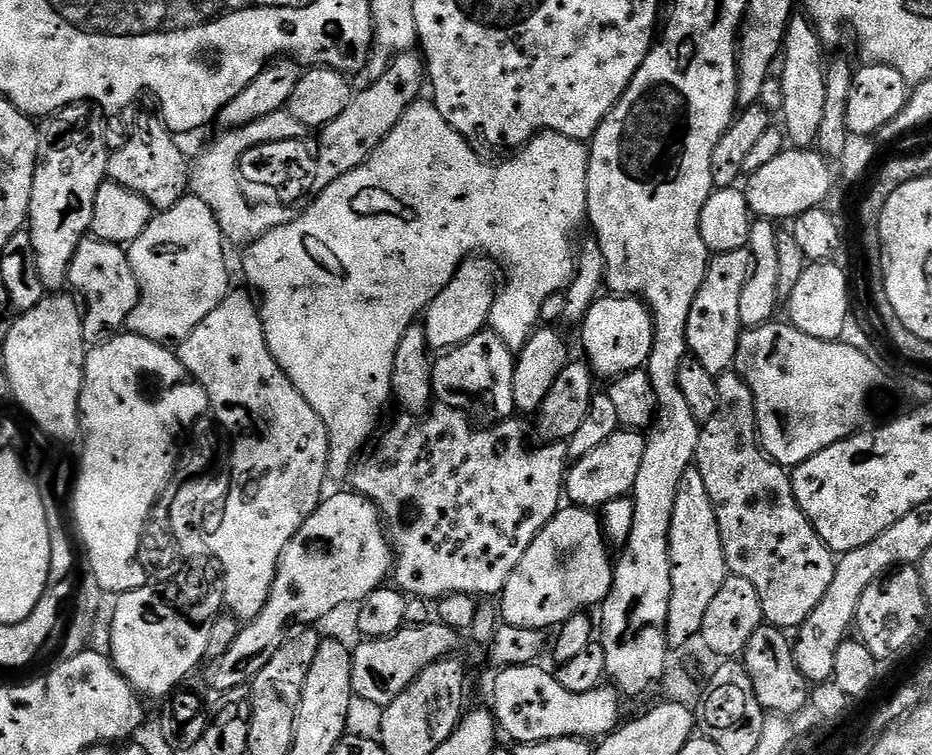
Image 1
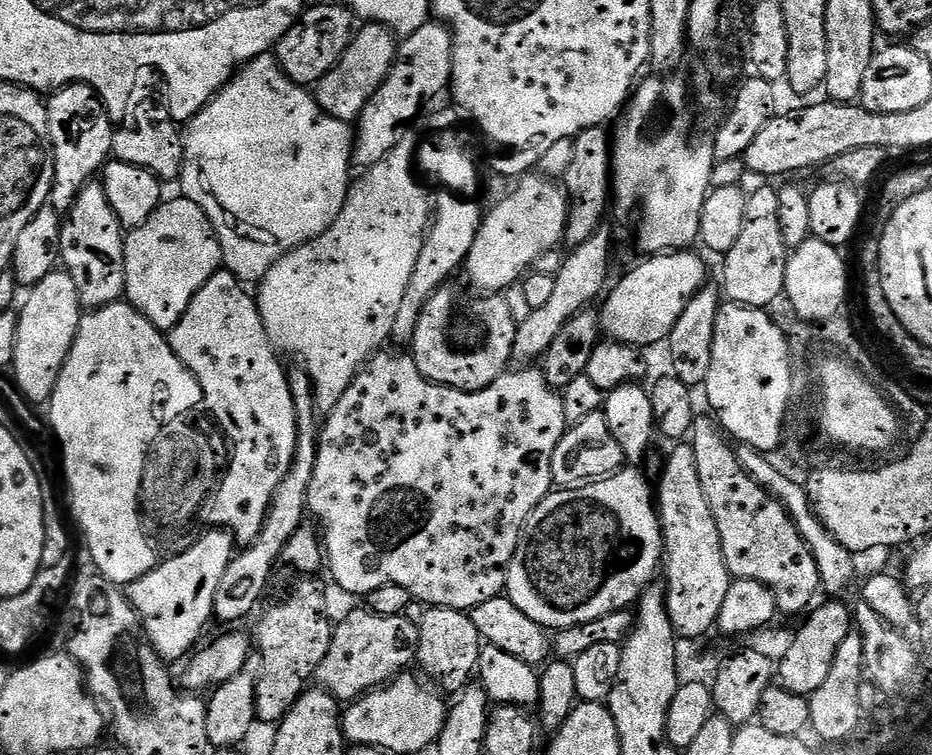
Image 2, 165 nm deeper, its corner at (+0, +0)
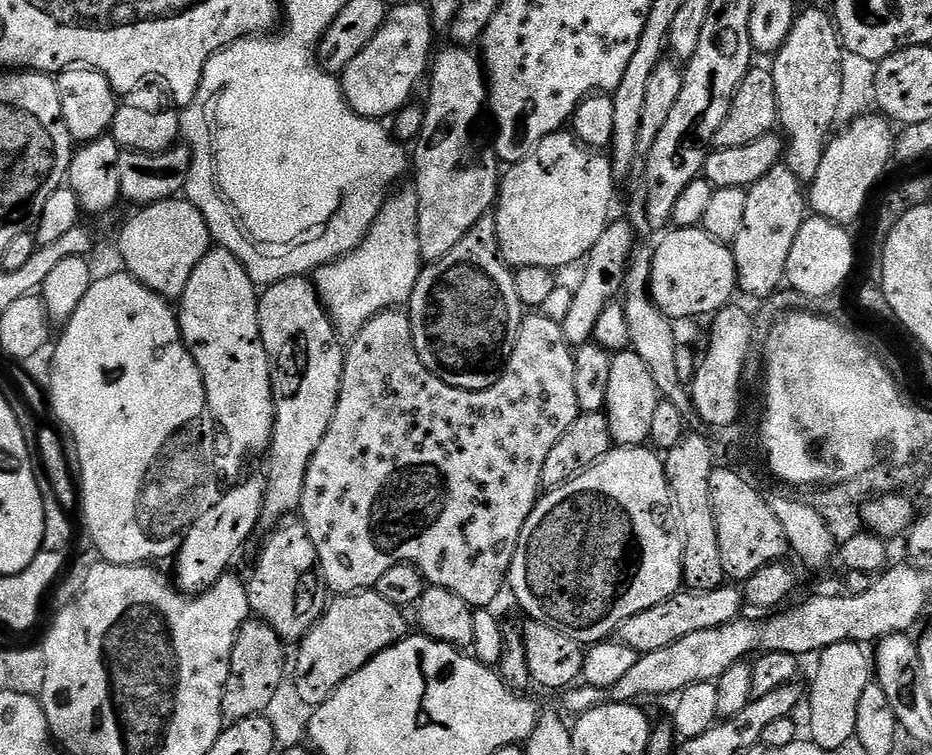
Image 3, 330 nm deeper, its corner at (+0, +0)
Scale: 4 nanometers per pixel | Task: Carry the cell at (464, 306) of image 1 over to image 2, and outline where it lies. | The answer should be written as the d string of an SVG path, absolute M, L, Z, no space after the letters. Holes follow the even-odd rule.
M536 175L519 177L515 181L516 189L502 197L489 212L487 209L481 219L466 261L468 280L477 288L477 293L503 293L503 288L510 287L516 279L517 283L539 256L546 255L556 243L563 241L568 221L568 194L555 179Z

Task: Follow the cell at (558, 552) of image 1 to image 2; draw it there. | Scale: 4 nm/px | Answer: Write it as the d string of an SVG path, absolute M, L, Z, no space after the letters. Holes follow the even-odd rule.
M625 466L613 476L606 476L603 480L594 480L579 486L564 486L559 490L553 490L534 510L534 514L530 514L524 532L520 536L518 550L508 567L506 585L508 599L514 602L514 606L518 606L518 610L522 610L522 614L526 614L526 618L534 618L534 622L538 622L546 630L559 630L578 626L582 622L594 622L594 618L602 618L602 614L610 614L623 608L631 609L639 601L640 595L646 591L649 584L657 579L662 568L664 533L660 531L660 514L657 501L654 499L653 485L651 488L647 478L635 470L637 470L635 467Z

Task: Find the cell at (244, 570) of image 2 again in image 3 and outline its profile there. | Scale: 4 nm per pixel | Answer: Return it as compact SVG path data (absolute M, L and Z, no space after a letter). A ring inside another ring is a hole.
M307 275L287 276L285 280L267 285L259 293L258 299L260 337L268 355L268 365L272 368L272 401L276 411L272 440L266 453L268 472L266 471L264 481L260 523L264 526L276 526L285 518L291 517L288 516L291 512L292 515L299 513L302 486L310 458L316 452L316 447L322 443L322 438L326 438L326 430L330 430L330 418L334 418L334 406L338 406L346 348L340 333L328 317L328 311L324 308L320 295L316 293L315 283Z

